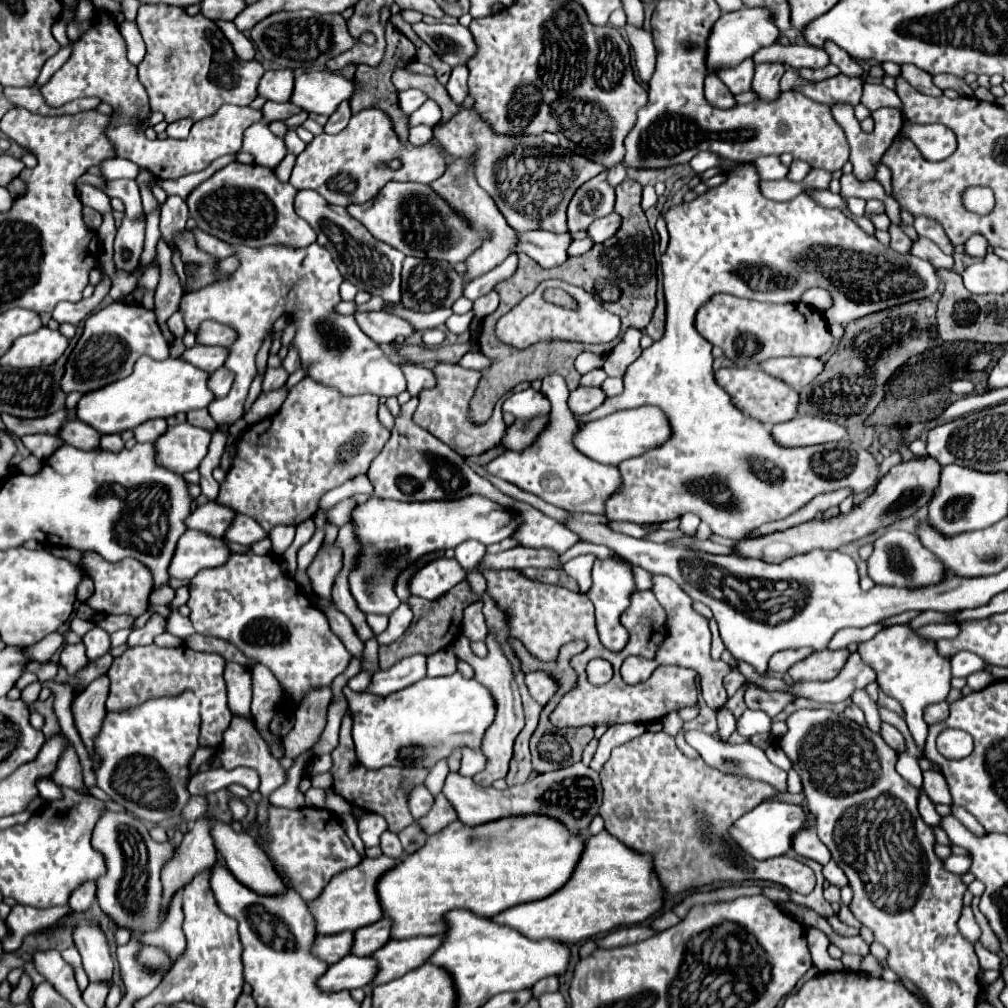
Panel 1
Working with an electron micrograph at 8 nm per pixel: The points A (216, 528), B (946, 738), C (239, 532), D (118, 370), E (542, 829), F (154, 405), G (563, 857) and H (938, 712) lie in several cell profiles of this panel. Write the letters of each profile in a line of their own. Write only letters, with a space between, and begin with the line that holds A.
A
B
C
D
E G
F
H

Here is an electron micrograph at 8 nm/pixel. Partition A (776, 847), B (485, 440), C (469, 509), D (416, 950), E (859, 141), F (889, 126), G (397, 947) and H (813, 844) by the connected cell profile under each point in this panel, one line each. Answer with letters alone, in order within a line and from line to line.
A
B
C
D G
E F
H

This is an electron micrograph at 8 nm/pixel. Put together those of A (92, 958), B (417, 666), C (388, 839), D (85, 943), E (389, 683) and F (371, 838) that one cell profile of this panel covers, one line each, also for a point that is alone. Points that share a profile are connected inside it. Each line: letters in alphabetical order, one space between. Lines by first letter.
A D
B E
C
F

